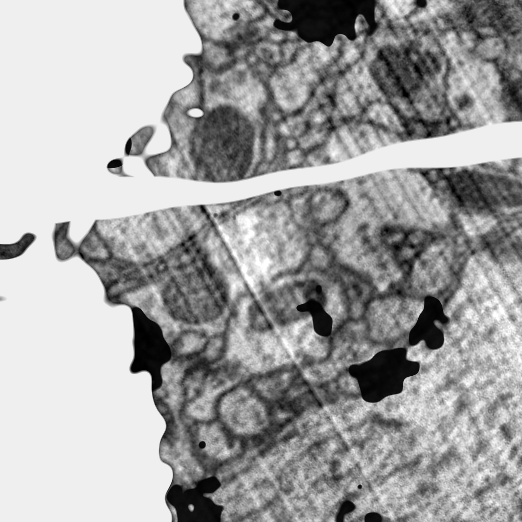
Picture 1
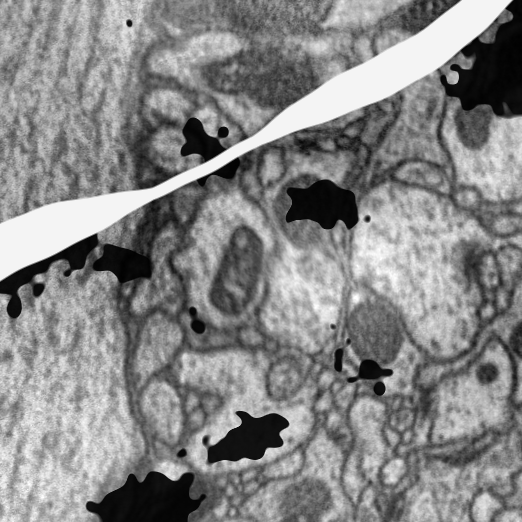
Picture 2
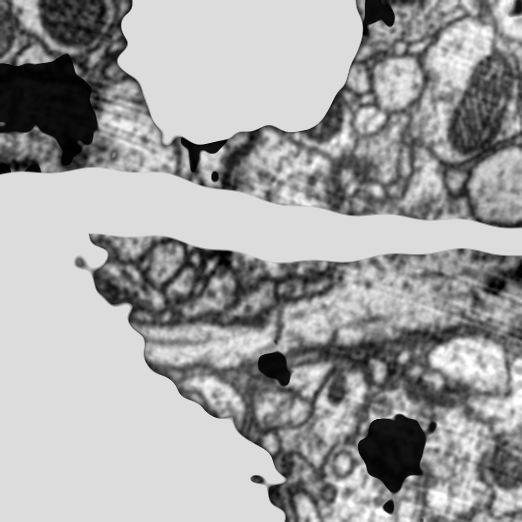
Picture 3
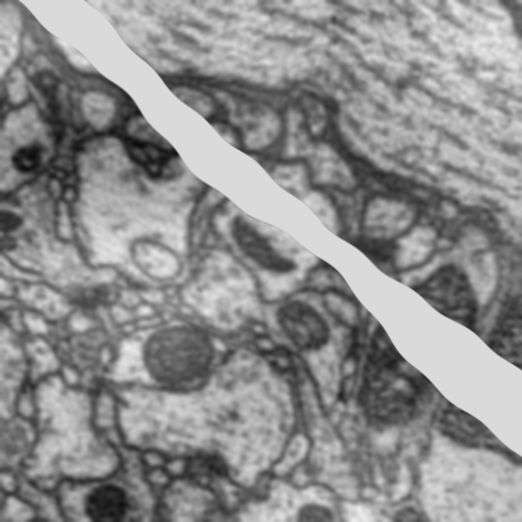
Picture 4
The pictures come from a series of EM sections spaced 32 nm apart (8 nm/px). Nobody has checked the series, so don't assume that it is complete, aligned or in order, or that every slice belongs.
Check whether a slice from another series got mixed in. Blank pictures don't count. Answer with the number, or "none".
3

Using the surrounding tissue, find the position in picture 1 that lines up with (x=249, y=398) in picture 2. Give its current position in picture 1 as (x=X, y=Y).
(x=364, y=214)

